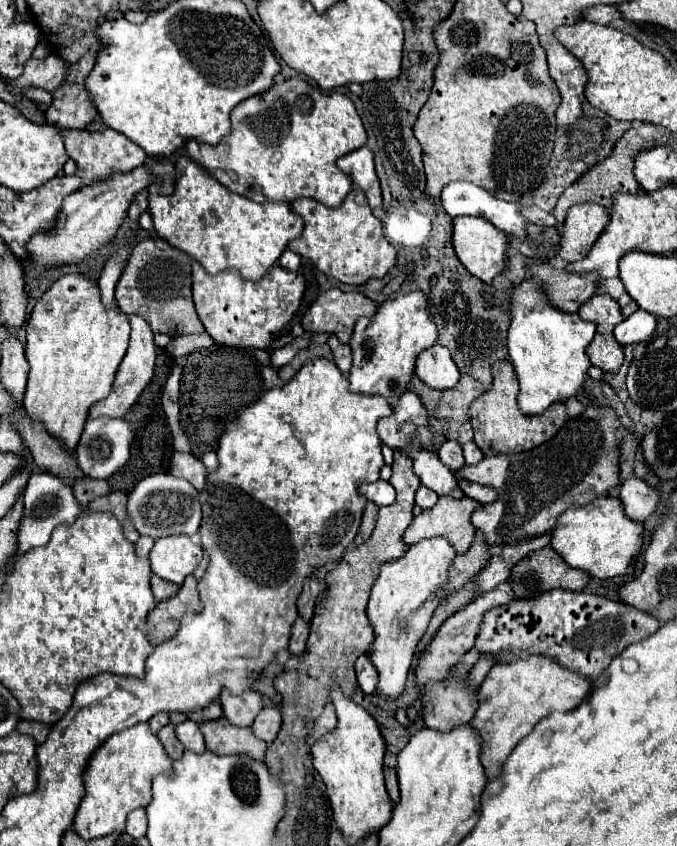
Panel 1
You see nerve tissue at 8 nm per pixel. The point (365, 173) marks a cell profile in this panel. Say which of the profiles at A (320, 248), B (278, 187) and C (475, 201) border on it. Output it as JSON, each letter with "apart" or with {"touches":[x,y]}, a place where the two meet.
{"A":{"touches":[365,195]},"B":{"touches":[341,169]},"C":"apart"}

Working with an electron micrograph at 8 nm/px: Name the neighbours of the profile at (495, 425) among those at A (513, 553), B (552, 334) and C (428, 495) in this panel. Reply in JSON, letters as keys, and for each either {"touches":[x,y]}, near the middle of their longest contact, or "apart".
{"A":"apart","B":{"touches":[518,393]},"C":"apart"}

